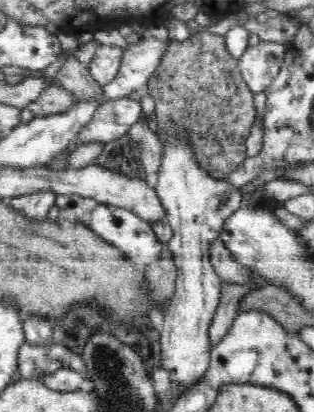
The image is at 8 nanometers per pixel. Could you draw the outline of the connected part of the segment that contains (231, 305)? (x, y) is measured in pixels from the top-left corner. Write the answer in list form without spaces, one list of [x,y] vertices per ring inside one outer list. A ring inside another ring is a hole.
[[[249,270],[247,282],[221,281],[220,303],[210,325],[210,341],[213,343],[211,349],[225,337],[233,325],[234,319],[240,312],[242,301],[250,296],[251,292],[265,288],[269,283],[273,282],[267,281],[267,278],[257,273],[257,270]]]

